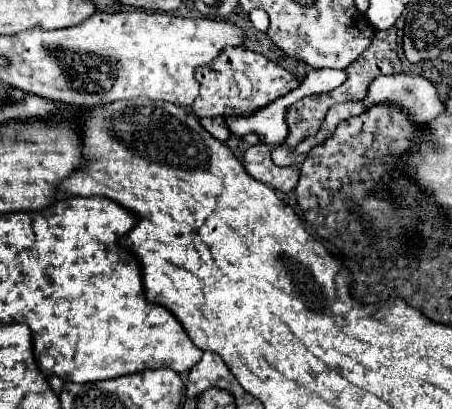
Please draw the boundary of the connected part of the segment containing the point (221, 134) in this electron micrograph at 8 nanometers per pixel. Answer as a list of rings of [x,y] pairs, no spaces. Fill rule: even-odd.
[[[201,118],[199,120],[201,122],[201,126],[207,130],[207,132],[211,132],[217,140],[221,140],[221,142],[225,142],[227,138],[229,138],[229,128],[227,128],[227,124],[225,124],[225,118]]]

